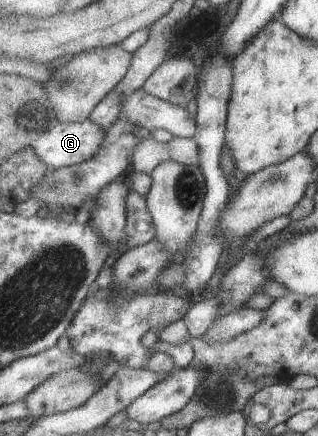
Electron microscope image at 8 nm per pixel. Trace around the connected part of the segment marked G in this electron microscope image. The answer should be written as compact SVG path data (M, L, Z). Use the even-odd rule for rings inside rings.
M88 118L82 123L60 122L54 129L39 135L31 146L51 168L67 168L93 158L102 149L106 136L106 129Z

